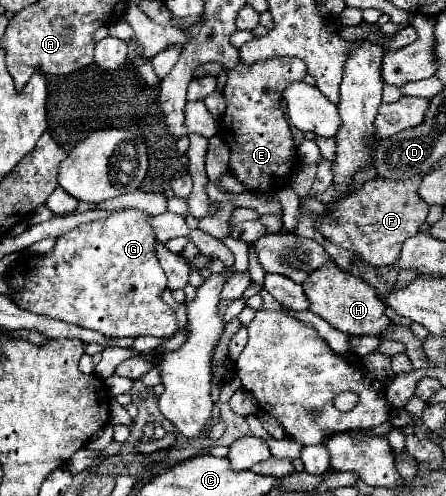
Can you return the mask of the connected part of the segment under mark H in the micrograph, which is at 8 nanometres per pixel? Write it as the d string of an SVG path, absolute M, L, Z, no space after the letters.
M326 263L320 269L316 269L302 283L302 287L310 301L310 311L320 315L322 319L326 319L338 331L344 331L354 337L360 337L360 335L380 337L392 327L392 321L384 315L384 303L378 297L376 289L372 285L364 283L362 279L358 279L350 273L344 273L334 263Z

